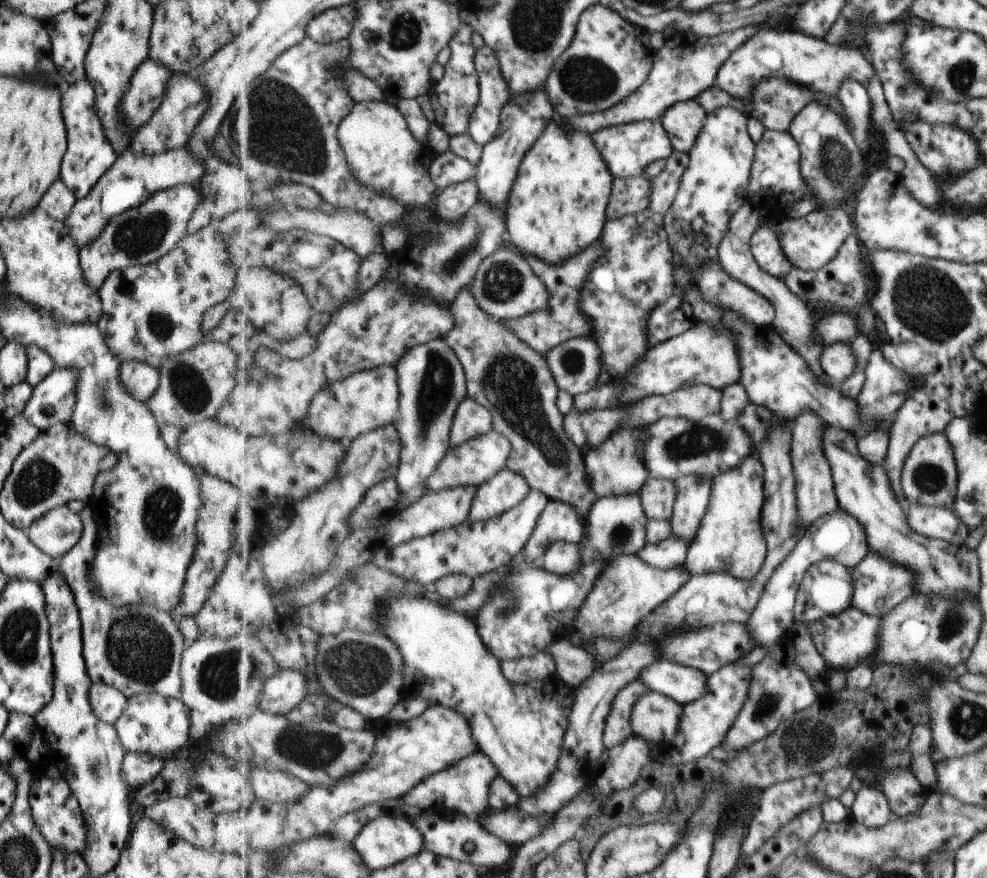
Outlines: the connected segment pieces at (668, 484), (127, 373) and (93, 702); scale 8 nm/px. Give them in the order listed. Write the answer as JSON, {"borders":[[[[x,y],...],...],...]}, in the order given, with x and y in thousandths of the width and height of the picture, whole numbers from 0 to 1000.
{"borders":[[[[659,544],[648,562],[656,589],[678,592],[683,588],[683,575],[687,565],[685,551],[676,546]]],[[[125,410],[121,417],[121,435],[125,444],[136,456],[149,458],[161,437],[159,417],[151,417],[147,411]]],[[[92,779],[88,795],[90,795],[92,811],[107,825],[114,826],[128,804],[127,793],[119,784],[108,779]]]]}

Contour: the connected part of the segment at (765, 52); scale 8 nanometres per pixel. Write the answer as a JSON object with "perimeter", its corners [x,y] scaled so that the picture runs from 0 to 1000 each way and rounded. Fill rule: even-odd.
{"perimeter":[[[785,30],[777,34],[769,34],[758,48],[755,48],[750,55],[747,55],[733,73],[733,77],[728,80],[724,97],[739,105],[739,108],[744,112],[761,114],[765,100],[769,98],[769,93],[771,93],[773,89],[789,87],[789,89],[797,89],[797,91],[818,98],[818,100],[824,103],[824,105],[844,109],[844,112],[848,112],[848,116],[852,118],[852,114],[850,114],[850,103],[852,103],[854,93],[865,90],[870,91],[872,96],[877,98],[882,93],[882,89],[884,89],[887,82],[888,79],[884,73],[882,73],[876,56],[859,52],[844,52],[844,50],[840,50],[840,48],[836,48],[834,44],[820,42],[813,35],[804,34],[796,30]]]}

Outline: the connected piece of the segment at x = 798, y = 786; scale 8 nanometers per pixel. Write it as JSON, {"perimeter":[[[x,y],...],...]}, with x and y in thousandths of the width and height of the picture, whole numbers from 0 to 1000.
{"perimeter":[[[856,872],[844,875],[834,880],[823,880],[815,886],[797,888],[772,897],[767,926],[762,932],[760,945],[752,962],[753,973],[765,975],[795,938],[806,934],[810,927],[814,927],[826,918],[833,918],[836,911],[852,909],[852,904],[861,897],[862,891],[866,886],[865,876]]]}

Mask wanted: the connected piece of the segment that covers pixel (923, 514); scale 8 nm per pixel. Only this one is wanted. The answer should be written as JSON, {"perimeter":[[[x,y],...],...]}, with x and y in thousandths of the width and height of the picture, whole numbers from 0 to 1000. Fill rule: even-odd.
{"perimeter":[[[920,574],[916,584],[919,599],[937,613],[952,614],[966,622],[975,622],[982,608],[964,580]]]}

